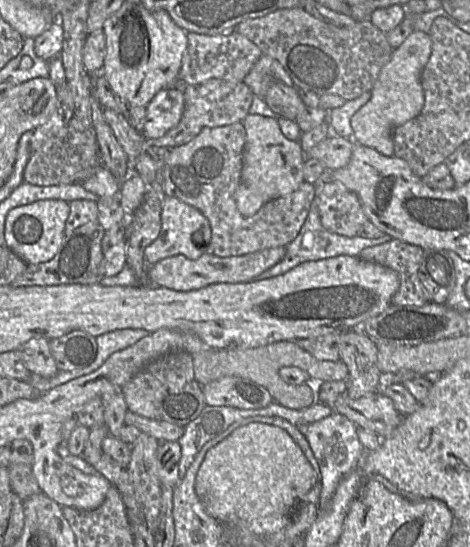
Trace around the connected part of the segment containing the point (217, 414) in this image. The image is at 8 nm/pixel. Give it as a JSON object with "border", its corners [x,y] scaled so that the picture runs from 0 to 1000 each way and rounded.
{"border":[[[438,742],[413,768],[391,781],[391,793],[379,804],[385,815],[381,843],[383,872],[411,845],[417,830],[449,803],[479,788],[494,773],[540,762],[551,748],[506,748],[487,742]]]}

